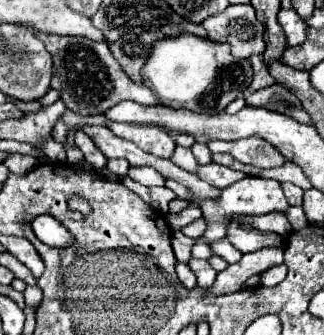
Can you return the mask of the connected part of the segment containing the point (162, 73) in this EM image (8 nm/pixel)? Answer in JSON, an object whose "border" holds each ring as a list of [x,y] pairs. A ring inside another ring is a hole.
{"border":[[[179,34],[155,42],[143,66],[143,84],[155,92],[159,102],[169,108],[187,108],[199,114],[223,112],[245,88],[249,88],[253,68],[249,60],[239,60],[231,54],[231,46]],[[195,80],[207,80],[203,94],[195,96]]]}

